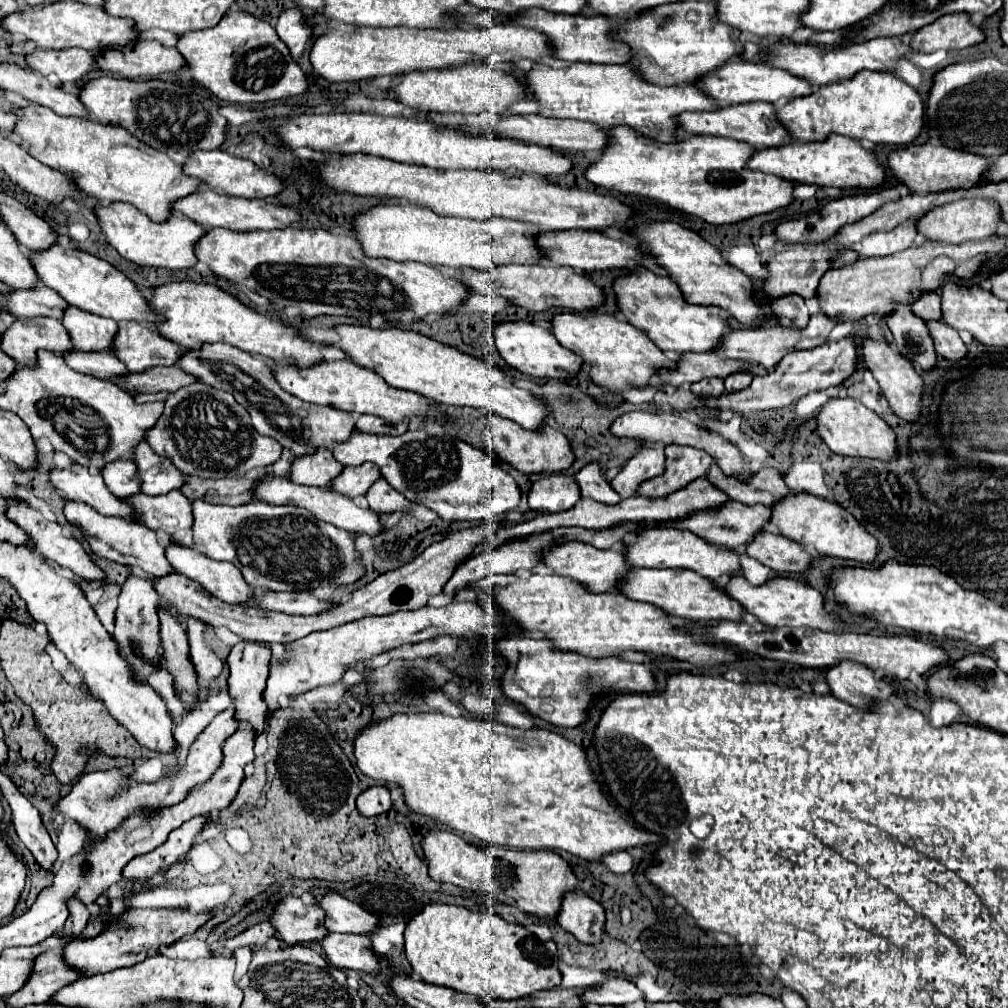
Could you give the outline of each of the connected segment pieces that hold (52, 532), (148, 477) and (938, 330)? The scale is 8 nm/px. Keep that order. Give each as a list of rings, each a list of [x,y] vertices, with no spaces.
[[[11,500],[11,502],[9,502],[7,516],[9,516],[11,520],[15,520],[15,522],[33,538],[35,548],[37,548],[37,552],[39,552],[43,558],[53,560],[53,562],[57,562],[59,566],[73,570],[73,572],[75,572],[77,576],[81,576],[83,580],[99,580],[99,582],[105,580],[105,572],[89,558],[89,554],[85,552],[85,548],[81,546],[81,542],[77,542],[75,538],[65,538],[63,532],[61,532],[61,526],[59,526],[57,522],[51,522],[51,520],[43,518],[43,514],[41,514],[39,510],[35,510],[33,506],[29,506],[29,504],[25,504],[25,502],[19,504],[17,500]]]
[[[147,442],[135,448],[135,464],[139,466],[139,478],[143,480],[141,488],[149,496],[181,490],[181,486],[187,484],[187,476],[177,470],[169,458],[155,454]]]
[[[927,322],[933,342],[935,342],[935,350],[939,352],[939,356],[947,358],[947,360],[963,360],[967,358],[969,350],[963,344],[963,340],[959,338],[959,334],[945,322]]]

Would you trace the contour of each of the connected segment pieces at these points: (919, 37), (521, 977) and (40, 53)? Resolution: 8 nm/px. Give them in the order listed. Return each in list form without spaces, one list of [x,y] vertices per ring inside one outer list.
[[[955,12],[945,14],[933,24],[917,30],[911,36],[909,46],[915,52],[935,52],[935,50],[963,50],[985,40],[985,32],[979,24],[971,22],[971,14]]]
[[[429,904],[419,912],[405,930],[405,956],[415,972],[423,976],[425,982],[435,986],[453,988],[475,998],[503,998],[519,1000],[539,990],[553,990],[561,984],[559,972],[559,952],[553,940],[539,940],[533,932],[519,924],[509,924],[495,914],[471,912],[461,906]]]
[[[37,48],[33,54],[27,56],[27,62],[29,68],[37,74],[57,74],[61,82],[81,82],[89,72],[97,70],[95,54],[83,48],[69,48],[59,52]]]

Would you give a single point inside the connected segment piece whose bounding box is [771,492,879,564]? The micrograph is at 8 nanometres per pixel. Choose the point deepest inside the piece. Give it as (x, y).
(830, 529)

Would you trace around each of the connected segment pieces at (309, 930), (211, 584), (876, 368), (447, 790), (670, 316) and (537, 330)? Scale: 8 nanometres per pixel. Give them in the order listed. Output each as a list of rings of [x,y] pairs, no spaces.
[[[287,896],[277,904],[271,924],[287,946],[295,946],[299,942],[323,940],[329,934],[323,920],[325,912],[319,906],[305,906],[299,898]]]
[[[169,544],[167,560],[179,574],[199,582],[207,592],[227,604],[243,606],[247,600],[251,600],[251,592],[255,592],[251,586],[247,586],[239,568],[229,562],[211,560],[201,552],[195,552],[195,548]]]
[[[867,338],[863,342],[863,358],[865,358],[867,368],[871,370],[871,374],[877,378],[879,386],[883,388],[883,394],[885,394],[889,406],[893,408],[893,412],[899,418],[907,420],[907,422],[917,422],[919,416],[921,416],[921,412],[923,412],[921,396],[923,396],[925,384],[923,384],[923,378],[915,372],[913,364],[907,358],[903,358],[901,354],[893,352],[887,342],[883,342],[883,340],[871,340],[871,338]]]
[[[395,714],[393,718],[377,722],[377,724],[369,724],[365,730],[359,732],[359,736],[355,738],[355,758],[357,758],[359,770],[365,776],[379,780],[379,782],[387,782],[387,784],[399,784],[405,790],[405,802],[413,812],[441,820],[443,824],[447,824],[457,834],[473,836],[481,842],[491,844],[491,846],[505,846],[505,848],[513,848],[513,850],[565,850],[565,852],[569,852],[577,858],[583,858],[587,862],[601,862],[607,854],[659,842],[657,834],[643,830],[643,828],[637,828],[621,816],[617,806],[605,796],[601,784],[597,782],[597,776],[591,770],[591,764],[587,760],[585,750],[581,746],[573,744],[571,740],[565,740],[563,736],[559,736],[555,732],[521,730],[521,728],[501,724],[497,720],[475,720],[475,718],[467,718],[467,716],[453,718],[447,714]]]
[[[645,268],[633,270],[631,276],[617,278],[613,288],[617,292],[617,304],[623,316],[637,330],[645,332],[653,340],[653,344],[663,352],[713,352],[715,348],[719,348],[729,328],[727,318],[721,316],[719,308],[689,304],[671,278],[657,276]]]
[[[517,320],[517,322],[503,322],[493,328],[495,344],[499,348],[501,358],[515,370],[519,370],[525,376],[535,378],[547,378],[547,380],[571,380],[579,374],[583,366],[583,358],[575,352],[563,348],[553,332],[537,322],[529,320]]]

